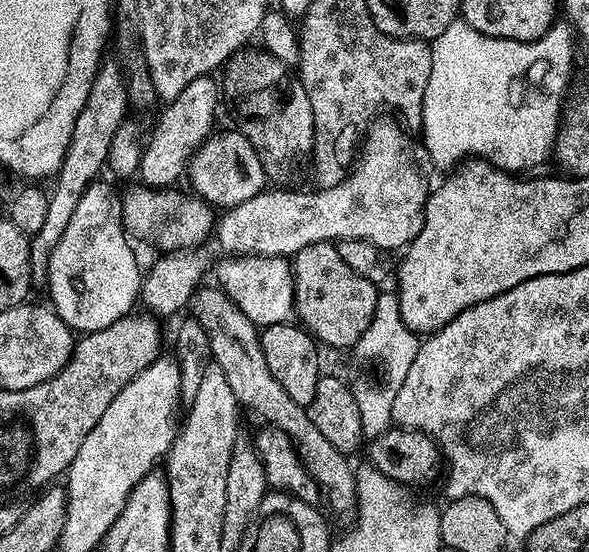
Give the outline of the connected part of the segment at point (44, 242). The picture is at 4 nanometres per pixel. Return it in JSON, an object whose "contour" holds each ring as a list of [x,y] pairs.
{"contour":[[[101,62],[98,73],[90,87],[90,93],[86,97],[86,105],[82,107],[82,113],[78,115],[78,121],[74,123],[74,133],[70,137],[66,157],[62,161],[60,168],[55,172],[56,188],[51,188],[48,197],[50,210],[46,212],[46,225],[42,225],[42,229],[38,229],[38,233],[31,236],[30,239],[30,265],[32,266],[33,284],[47,284],[50,255],[54,253],[54,247],[58,245],[58,241],[62,241],[62,233],[66,233],[66,225],[70,225],[70,217],[74,214],[74,208],[77,207],[82,193],[99,176],[96,174],[100,170],[102,172],[105,170],[108,154],[110,153],[110,141],[114,141],[114,133],[118,133],[120,126],[129,118],[128,111],[130,112],[128,85],[121,64],[119,67],[116,63]]]}

